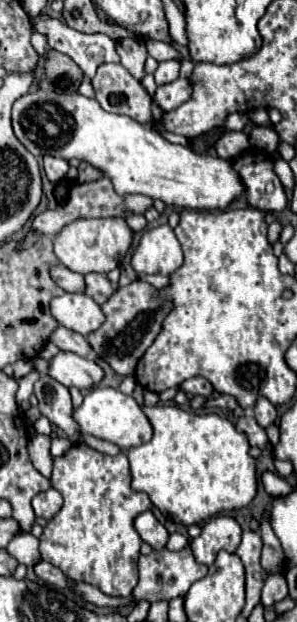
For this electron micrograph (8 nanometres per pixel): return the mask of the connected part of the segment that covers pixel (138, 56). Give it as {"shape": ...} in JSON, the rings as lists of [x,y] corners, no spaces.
{"shape":[[[119,39],[117,41],[117,53],[121,57],[121,65],[145,87],[145,91],[149,93],[149,97],[155,97],[157,91],[157,83],[153,79],[153,75],[143,71],[145,59],[147,59],[147,49],[143,41],[135,41],[135,39]]]}

